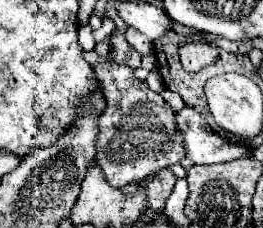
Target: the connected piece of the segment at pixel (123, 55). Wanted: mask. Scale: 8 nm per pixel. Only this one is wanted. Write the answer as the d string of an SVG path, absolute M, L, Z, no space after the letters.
M115 28L115 32L111 34L111 58L115 62L125 62L131 68L139 68L141 66L141 54L125 40L123 34L125 28Z

